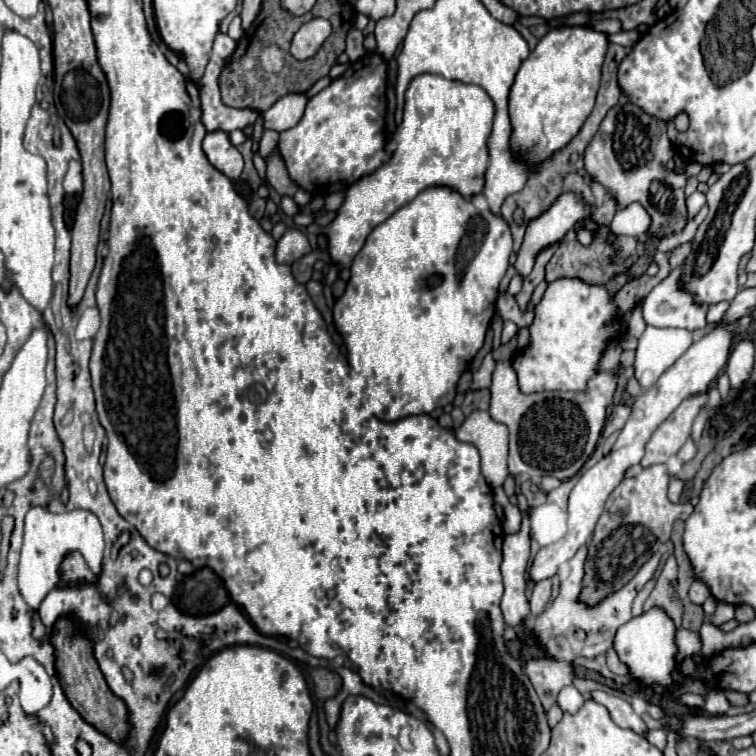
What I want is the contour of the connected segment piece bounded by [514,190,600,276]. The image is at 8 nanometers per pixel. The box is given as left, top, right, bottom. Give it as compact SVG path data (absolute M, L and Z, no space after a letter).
M564 190L564 192L556 198L556 202L550 204L550 208L548 208L546 212L542 212L538 218L534 218L534 220L530 220L530 222L526 224L524 242L522 242L522 248L518 250L518 260L516 260L516 264L514 264L516 270L518 270L518 274L528 276L530 270L532 270L532 266L534 266L536 256L538 256L542 250L546 250L548 246L562 242L562 240L566 238L566 234L574 232L574 226L576 226L578 222L582 222L584 228L590 230L590 232L596 232L596 230L600 228L596 222L592 222L592 218L590 218L590 208L580 200L580 196L574 194L572 190Z

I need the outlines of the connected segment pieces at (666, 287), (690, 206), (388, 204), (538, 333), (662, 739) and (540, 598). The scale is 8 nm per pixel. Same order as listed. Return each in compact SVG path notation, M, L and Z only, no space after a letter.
M682 264L678 268L674 268L668 278L664 278L644 300L644 306L642 306L642 316L644 316L644 322L648 326L676 326L676 328L688 328L688 330L696 330L696 328L706 328L706 306L694 302L694 296L684 290L682 282L680 282L680 276L682 276Z
M694 192L694 194L690 194L688 198L686 198L686 210L688 210L688 220L692 220L696 214L698 214L698 210L702 208L706 204L706 196L702 194L702 192Z
M422 74L412 80L406 92L402 124L386 144L386 150L392 150L390 162L352 184L334 222L322 228L328 236L328 252L334 262L326 278L328 284L338 278L342 266L350 266L372 228L424 188L442 184L456 188L462 196L482 194L484 172L488 166L486 140L492 130L492 118L494 104L476 84L454 82L434 74Z
M558 278L550 282L528 326L530 344L512 356L522 394L584 390L588 380L594 378L606 346L622 336L622 322L616 318L616 310L616 300L604 286L590 286L588 282L578 282L578 278Z
M660 728L660 730L650 730L650 732L646 734L646 738L648 738L648 742L650 742L652 746L656 746L658 750L664 750L664 746L666 746L666 732L664 732L664 728Z
M546 578L546 580L534 584L532 596L530 596L532 616L538 616L538 614L544 610L544 606L546 606L548 600L550 600L550 594L552 594L552 578Z

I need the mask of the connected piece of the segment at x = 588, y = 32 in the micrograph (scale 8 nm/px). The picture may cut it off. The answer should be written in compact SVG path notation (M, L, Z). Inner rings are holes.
M560 26L552 28L530 56L522 62L514 86L510 90L510 120L512 120L512 150L522 154L532 166L552 156L556 150L566 146L582 128L582 122L594 108L602 74L602 62L608 50L608 34L596 32L588 26Z

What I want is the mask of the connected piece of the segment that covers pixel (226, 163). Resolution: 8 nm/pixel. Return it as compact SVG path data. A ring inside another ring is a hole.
M222 130L206 132L202 148L210 164L218 168L222 174L226 174L230 180L236 180L240 176L244 168L244 160L242 160L242 154L236 150L236 146L232 146L232 142L228 140L226 132Z

